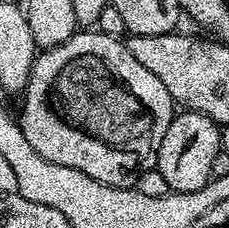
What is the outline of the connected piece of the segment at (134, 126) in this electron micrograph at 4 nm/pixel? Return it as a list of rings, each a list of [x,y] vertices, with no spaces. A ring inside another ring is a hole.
[[[79,29],[74,32],[71,39],[64,41],[59,47],[43,50],[32,65],[32,73],[28,77],[24,98],[26,98],[26,104],[23,105],[22,112],[17,113],[16,120],[22,127],[24,137],[28,137],[28,145],[32,145],[32,149],[36,149],[36,153],[40,153],[44,161],[52,161],[68,169],[80,169],[80,173],[88,173],[88,177],[109,187],[133,188],[145,171],[153,171],[157,168],[160,141],[164,141],[164,133],[168,133],[168,125],[174,120],[176,114],[176,104],[174,98],[168,93],[168,89],[164,89],[162,82],[149,69],[144,69],[144,65],[140,65],[136,57],[132,57],[125,42],[116,37],[108,37],[97,29]]]

